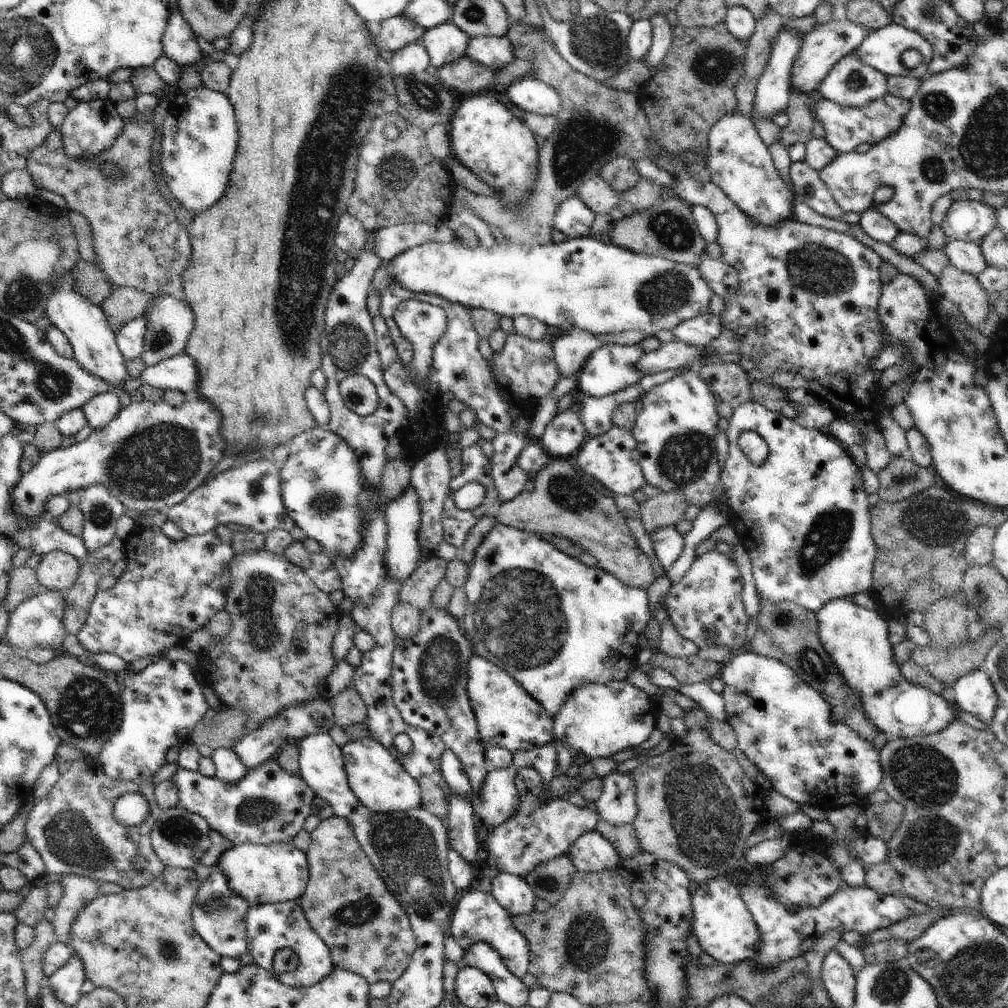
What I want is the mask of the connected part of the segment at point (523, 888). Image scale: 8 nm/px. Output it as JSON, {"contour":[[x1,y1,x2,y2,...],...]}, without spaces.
{"contour":[[498,873,491,882,491,888,491,895,513,917,534,911,534,902,538,898,525,878,510,873]]}

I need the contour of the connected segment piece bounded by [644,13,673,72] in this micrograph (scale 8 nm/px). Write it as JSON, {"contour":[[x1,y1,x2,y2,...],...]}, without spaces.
{"contour":[[664,13,653,14,650,21,653,26,652,44,644,59,656,72,670,50,673,41,673,27,668,23,668,18]]}

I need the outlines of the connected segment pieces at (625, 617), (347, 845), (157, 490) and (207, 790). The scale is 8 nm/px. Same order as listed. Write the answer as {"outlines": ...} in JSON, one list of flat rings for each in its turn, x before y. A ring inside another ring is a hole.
{"outlines":[[[501,522,486,534,475,549,463,586,468,604,461,627,472,643,474,654,506,671,554,718,579,687,628,680,642,648,639,636,652,615,646,589,626,586,598,565,586,566,538,535]],[[336,814,321,820,311,832,311,844,305,853,309,862,309,881,298,900,306,920,330,949,335,966,363,976,370,985,378,981,393,983,398,980,416,950,416,937,408,913,388,892,386,883,357,841,350,821]],[[202,398,186,400,180,406,172,406,164,400,130,403,121,409,109,425,93,429,86,440,43,453,40,462,32,470,22,473,11,495,15,502,15,513,22,515,23,519,26,517,39,519,45,516,45,504,51,496,82,490,98,482,108,485,122,504,130,510,138,512,156,510,167,513,206,482,208,472,212,472,212,468,224,458,228,446,220,430,222,430,220,410]],[[275,758,253,769,237,783,227,783,216,777,204,776,201,772,179,768,173,776,179,792,179,803,190,812,205,818,212,830,217,830,226,840,235,845,254,843,292,843,294,836,303,829,304,821,314,813,314,791,302,778,278,765]]]}

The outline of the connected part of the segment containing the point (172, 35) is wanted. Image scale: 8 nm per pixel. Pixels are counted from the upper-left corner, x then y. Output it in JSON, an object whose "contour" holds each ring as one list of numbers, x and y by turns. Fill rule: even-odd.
{"contour":[[171,11,168,26,163,34,164,55,173,60,181,70,188,66,196,66,202,58,196,33,181,11]]}

